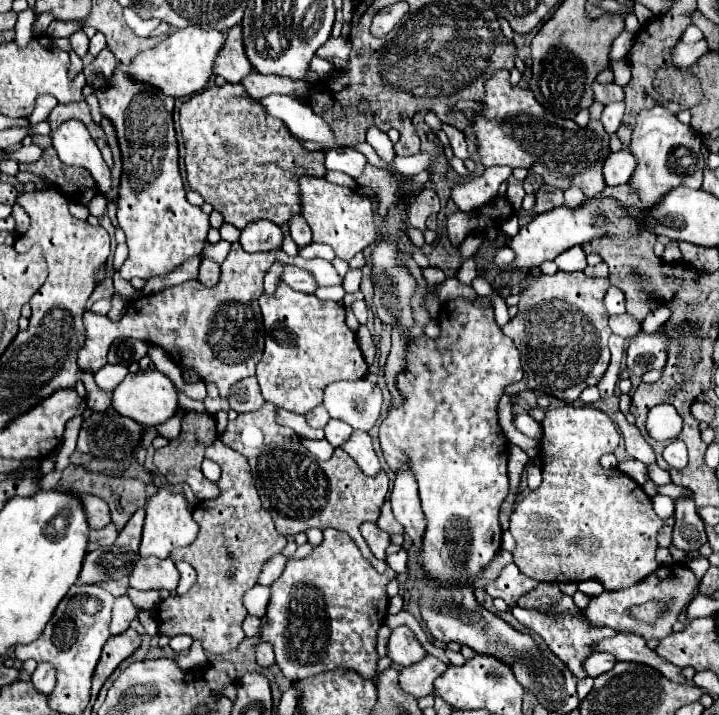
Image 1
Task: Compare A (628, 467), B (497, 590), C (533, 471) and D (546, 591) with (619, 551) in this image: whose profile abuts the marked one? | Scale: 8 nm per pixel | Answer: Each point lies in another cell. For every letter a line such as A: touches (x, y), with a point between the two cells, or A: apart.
A: touches (630, 477)
B: touches (525, 573)
C: touches (540, 482)
D: touches (549, 582)

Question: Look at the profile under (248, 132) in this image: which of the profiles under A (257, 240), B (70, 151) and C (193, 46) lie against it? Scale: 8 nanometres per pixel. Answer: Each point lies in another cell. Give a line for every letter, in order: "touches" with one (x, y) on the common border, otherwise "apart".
A: touches (260, 220)
B: apart
C: touches (196, 92)

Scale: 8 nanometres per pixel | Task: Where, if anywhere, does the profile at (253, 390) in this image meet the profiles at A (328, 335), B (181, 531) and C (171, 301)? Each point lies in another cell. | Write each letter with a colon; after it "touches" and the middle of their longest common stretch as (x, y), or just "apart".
A: touches (259, 388)
B: apart
C: touches (238, 381)

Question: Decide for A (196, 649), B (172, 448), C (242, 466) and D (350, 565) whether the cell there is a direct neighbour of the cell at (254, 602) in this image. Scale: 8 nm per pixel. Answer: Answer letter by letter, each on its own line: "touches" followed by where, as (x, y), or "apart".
A: apart
B: apart
C: touches (243, 599)
D: touches (268, 603)

